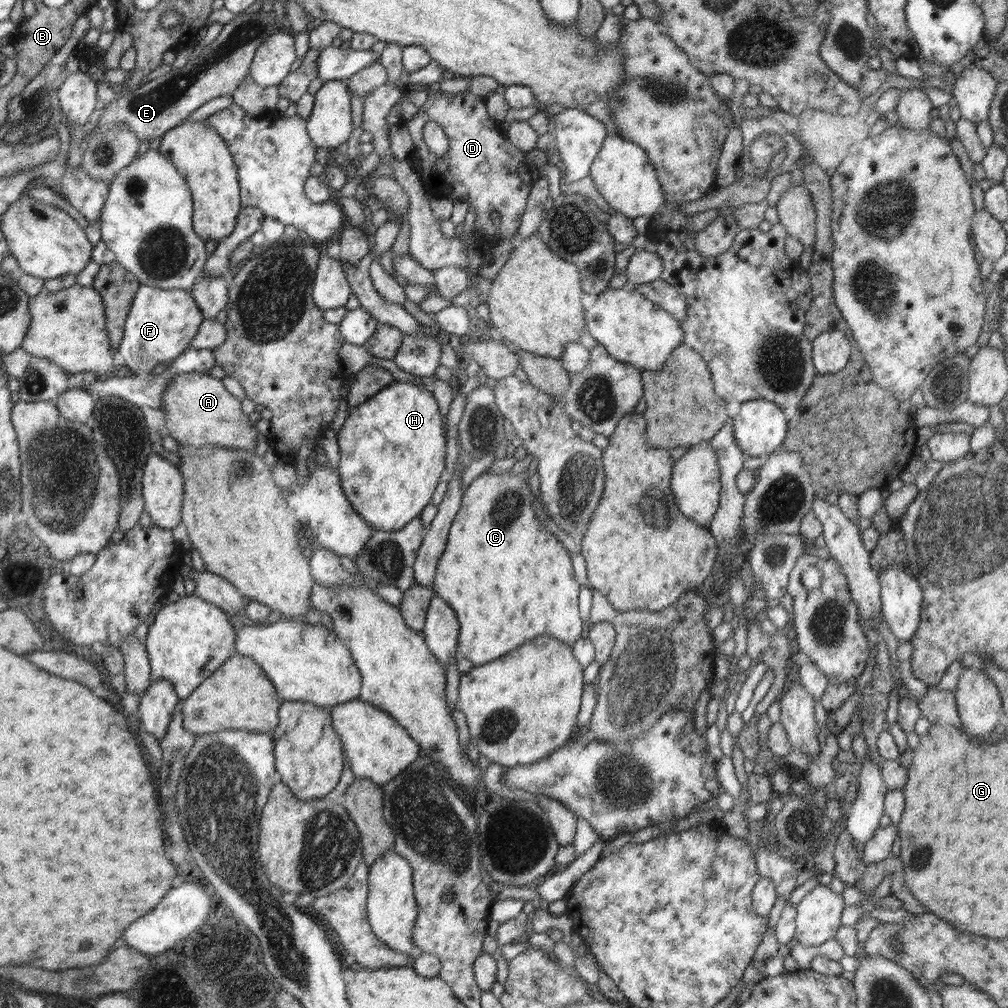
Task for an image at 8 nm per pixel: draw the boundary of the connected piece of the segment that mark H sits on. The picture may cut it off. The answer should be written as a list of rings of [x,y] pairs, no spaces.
[[[394,380],[362,404],[351,407],[337,434],[340,455],[337,471],[353,509],[376,531],[395,531],[406,526],[431,503],[437,484],[445,474],[446,442],[438,403],[429,388]]]

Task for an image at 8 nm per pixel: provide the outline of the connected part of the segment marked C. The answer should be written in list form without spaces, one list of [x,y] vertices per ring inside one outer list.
[[[484,471],[464,489],[463,497],[461,498],[461,507],[451,524],[446,548],[438,562],[432,589],[434,594],[445,600],[448,603],[448,607],[455,613],[459,623],[457,650],[461,656],[466,657],[474,665],[483,665],[486,662],[503,657],[504,654],[508,654],[511,650],[518,648],[524,642],[532,640],[532,638],[536,638],[538,635],[557,638],[568,646],[572,646],[581,637],[580,634],[582,634],[582,627],[584,626],[580,617],[578,602],[581,586],[575,578],[571,555],[562,543],[558,542],[556,537],[548,531],[548,527],[536,517],[532,509],[533,497],[534,495],[530,491],[528,483],[524,481],[524,475],[515,475],[511,472],[496,474]]]

